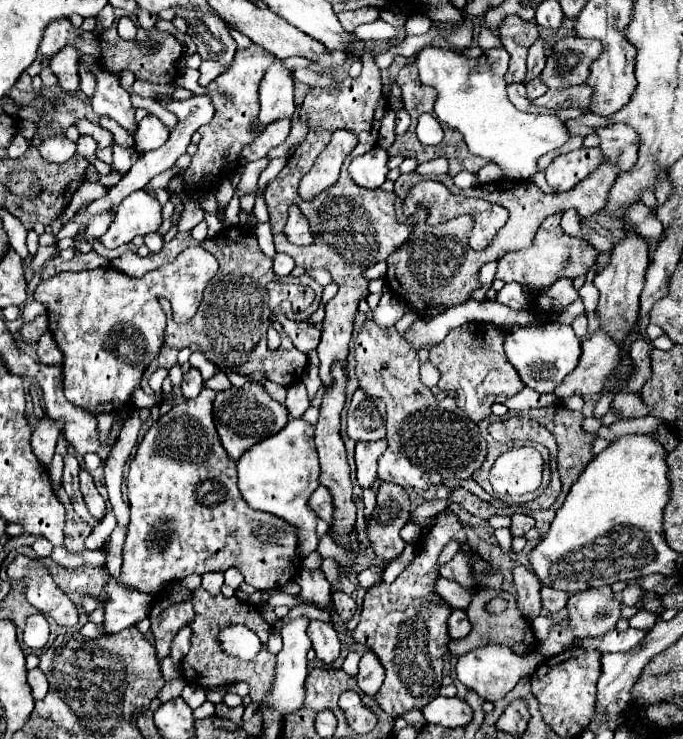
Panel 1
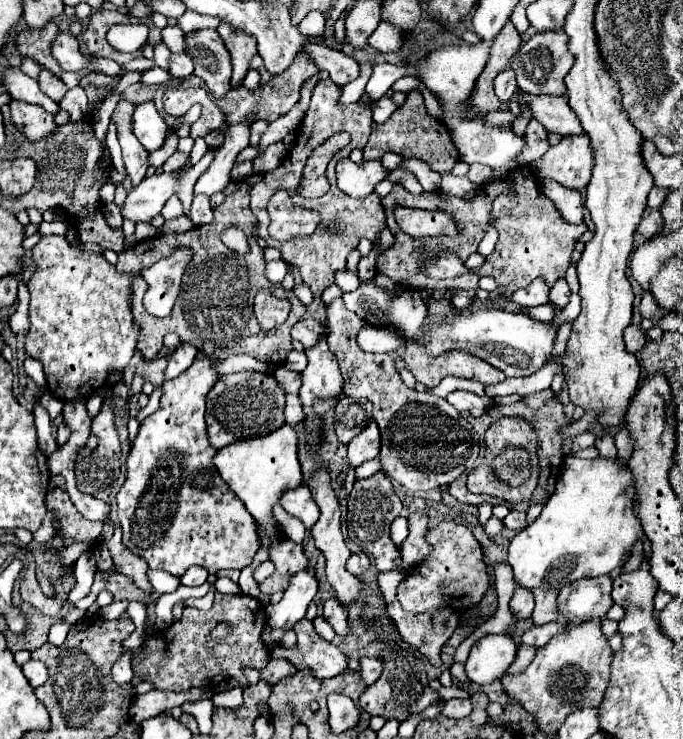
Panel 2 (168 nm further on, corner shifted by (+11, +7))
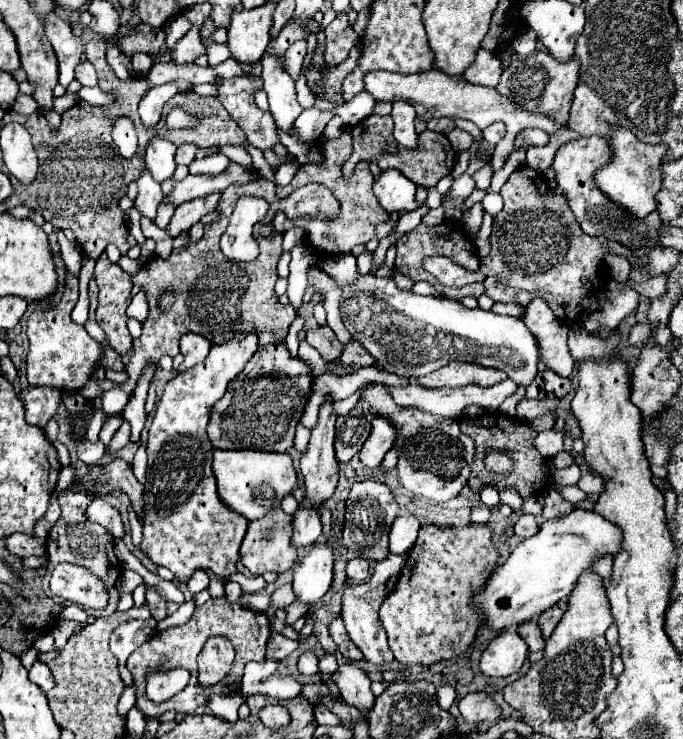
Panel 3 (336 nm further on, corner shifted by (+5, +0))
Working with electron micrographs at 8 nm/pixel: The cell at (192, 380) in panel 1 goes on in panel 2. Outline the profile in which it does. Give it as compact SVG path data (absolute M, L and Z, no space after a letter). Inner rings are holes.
M180 344L178 350L168 358L166 380L172 380L174 376L180 376L184 370L188 370L196 360L196 356L198 356L198 350L192 344Z

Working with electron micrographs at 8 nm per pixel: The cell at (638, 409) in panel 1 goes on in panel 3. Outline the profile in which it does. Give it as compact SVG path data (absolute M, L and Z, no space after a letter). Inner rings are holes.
M550 429L550 431L542 431L536 435L534 447L540 455L544 455L544 459L552 459L556 453L562 451L564 447L564 433Z

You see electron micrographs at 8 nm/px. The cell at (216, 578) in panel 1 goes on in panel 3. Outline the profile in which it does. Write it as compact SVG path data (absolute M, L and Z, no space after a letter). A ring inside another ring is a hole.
M196 571L190 579L188 579L188 589L192 591L192 593L198 593L198 591L204 591L206 587L208 587L208 575L206 575L206 571Z

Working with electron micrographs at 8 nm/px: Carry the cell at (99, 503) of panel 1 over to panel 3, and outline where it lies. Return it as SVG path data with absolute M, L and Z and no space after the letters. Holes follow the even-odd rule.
M92 503L88 507L86 515L88 515L90 521L102 525L114 537L118 537L118 539L124 537L124 525L122 525L120 513L112 505L108 505L108 503Z

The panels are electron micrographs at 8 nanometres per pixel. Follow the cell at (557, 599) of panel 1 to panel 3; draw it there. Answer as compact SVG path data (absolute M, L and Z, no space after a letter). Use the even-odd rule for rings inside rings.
M562 599L562 601L556 603L550 611L544 611L544 613L538 617L538 627L540 627L544 639L548 639L548 637L552 635L552 631L554 631L556 625L558 625L558 621L562 619L566 607L568 607L568 603L566 603L566 599Z

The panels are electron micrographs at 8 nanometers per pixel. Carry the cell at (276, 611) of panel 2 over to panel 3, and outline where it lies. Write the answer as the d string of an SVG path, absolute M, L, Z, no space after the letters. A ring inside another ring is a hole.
M314 543L312 551L300 559L294 569L294 593L308 605L322 599L330 589L334 571L334 553L328 543Z

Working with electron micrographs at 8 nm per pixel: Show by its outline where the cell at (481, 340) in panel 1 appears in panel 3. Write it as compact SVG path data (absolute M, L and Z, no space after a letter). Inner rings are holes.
M454 361L446 367L416 379L424 387L464 387L464 385L478 385L478 387L492 387L506 379L504 371L488 369L476 363L462 363Z

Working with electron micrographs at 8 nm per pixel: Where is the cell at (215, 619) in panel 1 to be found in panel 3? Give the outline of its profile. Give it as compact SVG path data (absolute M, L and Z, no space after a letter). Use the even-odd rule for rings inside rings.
M220 597L220 599L208 599L204 605L196 607L192 619L184 625L176 625L176 627L168 627L166 631L160 631L156 635L152 635L142 647L138 647L130 657L128 657L128 663L126 667L130 669L132 677L134 677L134 687L136 687L136 707L146 715L146 717L158 717L166 711L182 711L182 713L194 713L196 707L200 705L206 705L208 697L214 695L214 693L222 693L222 689L230 687L230 683L238 681L242 677L242 669L248 661L264 661L264 653L266 653L266 643L270 639L270 621L264 613L256 613L252 609L246 609L238 603L230 603L226 597ZM210 635L222 635L222 637L228 637L232 643L234 643L234 649L236 649L236 659L234 659L234 665L232 665L232 671L230 675L218 683L218 685L212 685L208 689L202 689L198 687L196 683L196 675L198 675L198 665L196 665L196 657L200 653L200 649L204 647L206 639ZM160 657L166 657L168 663L166 665L158 665ZM166 667L182 667L186 671L190 671L190 681L188 685L178 693L174 695L172 699L164 701L164 703L152 703L148 697L146 697L146 689L144 689L144 677L150 669L154 671L166 671Z

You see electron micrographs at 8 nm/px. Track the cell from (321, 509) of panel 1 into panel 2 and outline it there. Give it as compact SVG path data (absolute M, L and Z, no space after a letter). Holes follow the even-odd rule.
M298 486L294 490L288 490L280 498L280 506L290 514L300 518L306 528L312 528L318 520L318 504L312 500L310 488L308 486Z

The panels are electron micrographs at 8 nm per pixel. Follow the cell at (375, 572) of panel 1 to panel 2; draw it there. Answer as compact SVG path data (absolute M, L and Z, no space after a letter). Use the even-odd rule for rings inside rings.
M364 552L352 554L352 556L350 556L350 560L348 560L348 564L346 564L348 572L352 572L354 576L360 576L360 574L364 574L364 572L368 570L368 566L370 566L370 560L368 560L368 556L366 556Z

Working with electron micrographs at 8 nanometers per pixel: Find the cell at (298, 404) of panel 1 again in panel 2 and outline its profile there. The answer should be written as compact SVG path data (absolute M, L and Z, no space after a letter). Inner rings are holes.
M286 394L286 408L284 408L284 416L286 416L286 424L290 426L298 426L302 422L302 404L300 398L294 394Z

